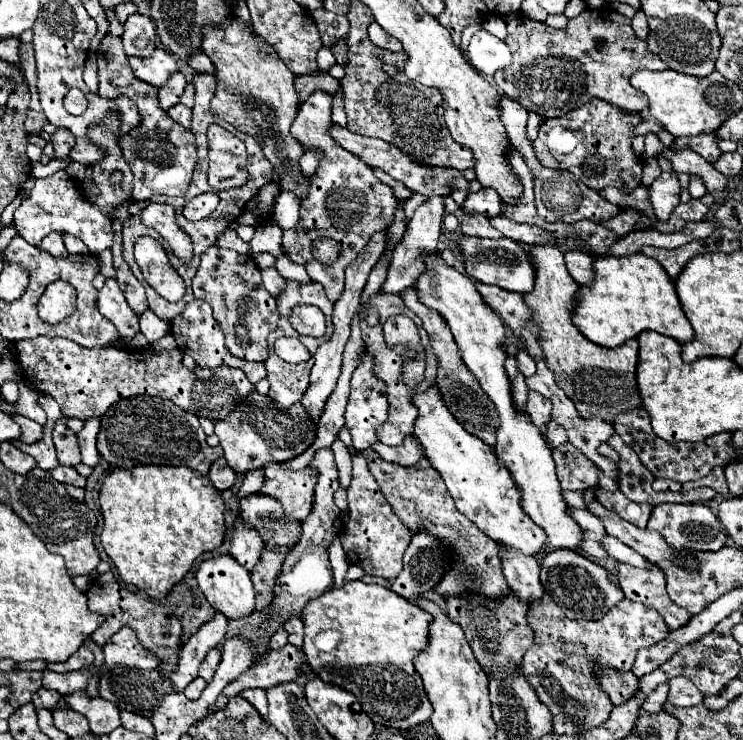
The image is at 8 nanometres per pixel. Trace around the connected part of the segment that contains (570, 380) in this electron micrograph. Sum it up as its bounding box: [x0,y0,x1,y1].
[524,245,640,423]

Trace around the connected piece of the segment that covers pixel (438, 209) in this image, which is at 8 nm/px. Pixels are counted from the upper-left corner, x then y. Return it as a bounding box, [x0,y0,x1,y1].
[382,197,444,293]

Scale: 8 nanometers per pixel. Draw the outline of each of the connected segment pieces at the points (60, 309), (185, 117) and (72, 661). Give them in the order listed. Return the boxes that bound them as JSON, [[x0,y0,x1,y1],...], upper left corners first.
[[42,281,76,323],[166,103,192,127],[46,645,94,673]]

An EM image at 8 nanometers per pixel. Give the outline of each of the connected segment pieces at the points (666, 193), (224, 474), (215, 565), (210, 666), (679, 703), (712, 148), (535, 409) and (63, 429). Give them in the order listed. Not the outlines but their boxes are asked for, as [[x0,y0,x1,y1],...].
[[650,173,680,221],[208,459,236,491],[196,555,256,621],[198,649,220,683],[668,677,704,707],[672,133,722,163],[526,391,552,437],[54,415,80,467]]

